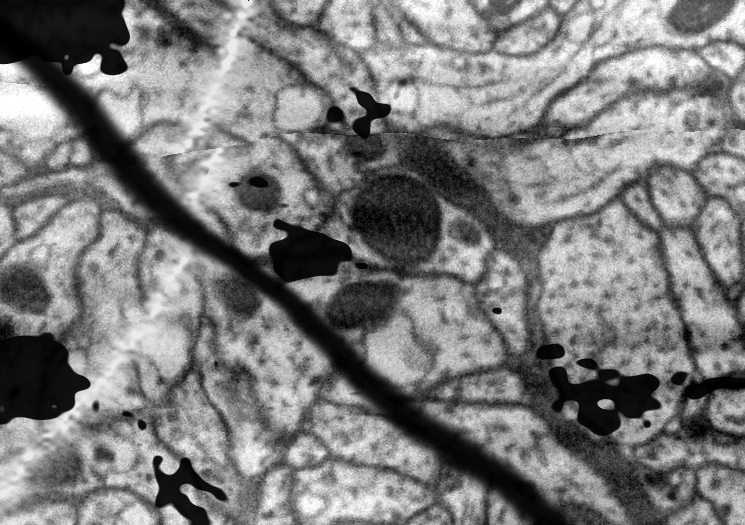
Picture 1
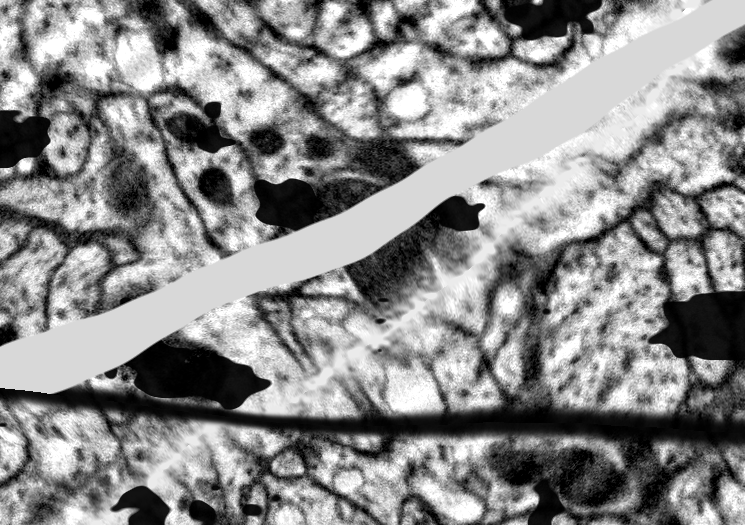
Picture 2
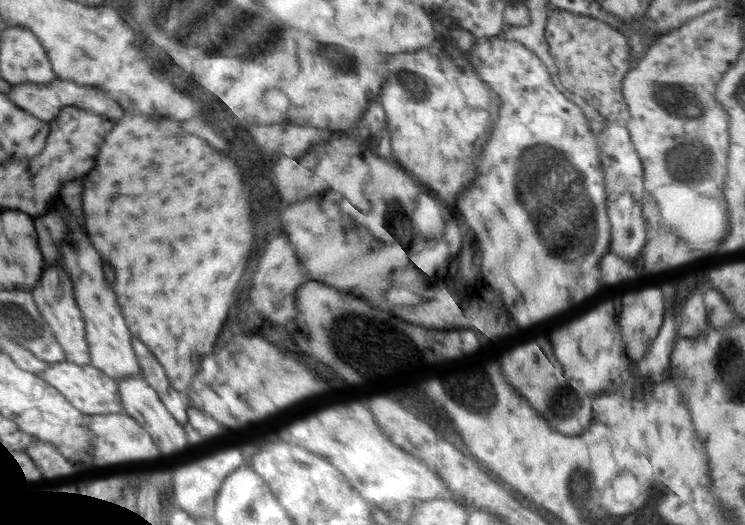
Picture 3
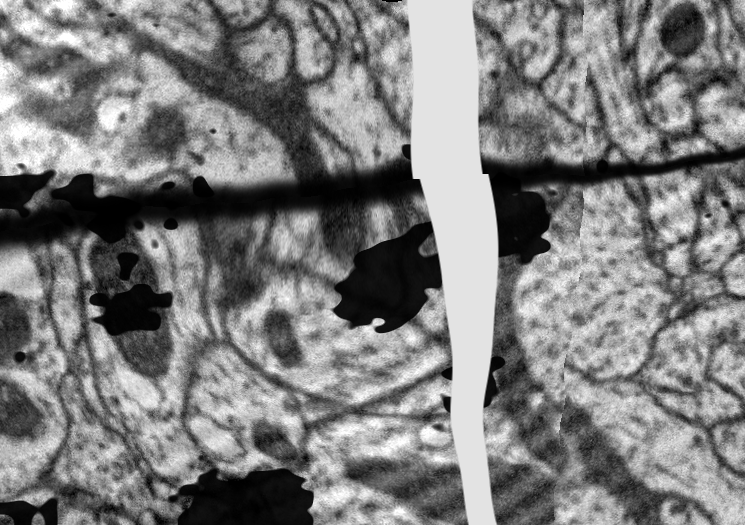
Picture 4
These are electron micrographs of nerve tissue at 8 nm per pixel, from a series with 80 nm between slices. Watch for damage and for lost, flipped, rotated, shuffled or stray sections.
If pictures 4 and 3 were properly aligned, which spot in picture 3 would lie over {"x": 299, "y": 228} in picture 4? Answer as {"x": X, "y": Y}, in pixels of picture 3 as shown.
{"x": 440, "y": 349}

